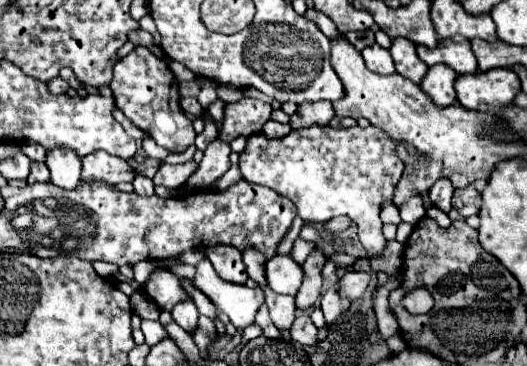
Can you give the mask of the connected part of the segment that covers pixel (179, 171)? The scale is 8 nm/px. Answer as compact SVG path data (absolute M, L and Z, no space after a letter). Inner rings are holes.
M187 161L187 163L179 163L179 165L161 165L157 175L153 177L155 185L163 185L167 189L179 189L187 183L187 179L197 171L197 163L195 161Z

